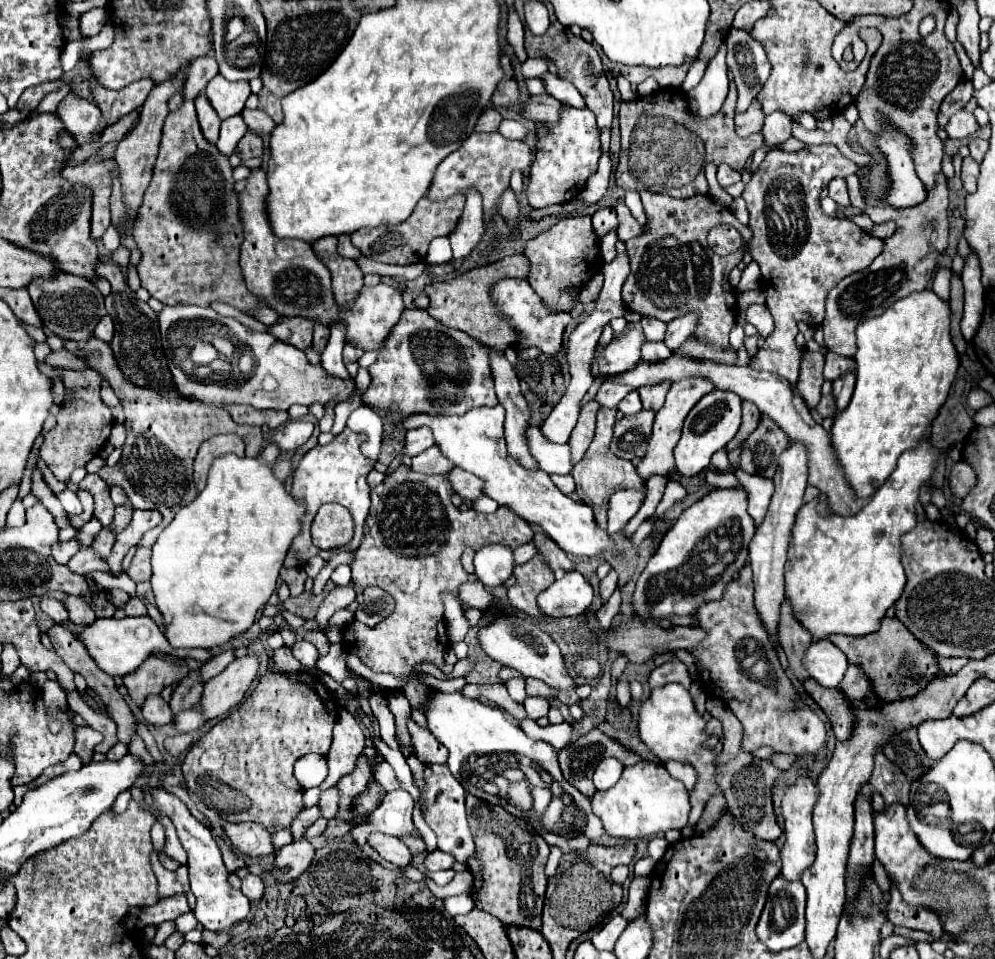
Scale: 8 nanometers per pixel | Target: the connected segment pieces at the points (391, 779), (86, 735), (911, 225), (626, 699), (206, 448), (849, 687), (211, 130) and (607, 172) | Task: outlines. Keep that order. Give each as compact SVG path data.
M387 761L376 766L375 778L386 792L391 792L399 788L399 783L395 773Z
M78 726L76 728L76 746L74 746L74 752L82 758L84 764L88 764L92 760L92 750L94 750L94 746L100 740L102 740L102 734L92 730L90 726Z
M856 174L846 178L851 205L867 214L875 224L881 224L894 220L898 224L898 230L886 238L882 254L864 270L850 274L844 278L826 300L826 318L822 322L824 342L830 348L830 352L852 358L856 352L856 336L854 330L864 318L878 316L886 306L894 304L896 300L904 298L910 292L924 290L928 286L928 280L934 274L936 258L940 252L946 250L946 238L948 238L948 190L946 190L946 176L938 176L938 184L934 190L928 192L928 198L920 206L894 210L894 208L880 208L869 206L861 195L860 183Z
M618 682L616 684L616 700L620 706L628 706L630 704L630 688L628 682Z
M220 434L220 436L212 436L206 442L202 442L198 456L194 460L194 482L198 492L204 488L206 484L206 474L210 464L214 462L214 458L218 458L220 454L232 452L236 456L244 456L244 440L238 434Z
M850 662L844 680L842 680L842 690L848 694L848 698L852 700L862 700L866 696L866 692L870 690L870 680L864 674L864 670L856 664Z
M204 94L196 96L196 112L198 112L198 122L206 140L216 142L218 130L220 130L220 118L216 118L216 112L212 110L212 104L208 102L208 98L204 98Z
M604 154L604 156L600 158L600 162L598 162L596 174L594 174L592 178L588 178L584 190L582 190L577 199L572 201L572 204L566 204L566 206L550 206L550 208L544 208L544 210L536 210L536 212L532 214L532 218L544 218L544 216L548 216L548 214L560 214L560 210L566 210L568 214L576 214L581 209L597 203L608 190L611 173L611 158L608 158L608 156Z

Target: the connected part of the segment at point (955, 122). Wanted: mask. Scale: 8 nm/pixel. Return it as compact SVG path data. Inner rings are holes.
M960 110L950 118L950 122L946 124L944 130L950 138L966 138L966 136L972 136L978 130L978 122L970 112Z

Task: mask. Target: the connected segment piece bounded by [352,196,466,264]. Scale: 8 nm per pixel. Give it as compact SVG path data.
M454 196L442 204L428 202L422 198L416 204L416 210L410 214L408 220L396 224L396 226L376 226L376 228L362 228L352 234L352 244L362 252L362 256L374 260L374 262L386 262L386 264L414 264L422 262L428 250L428 244L438 236L448 236L462 214L466 198Z

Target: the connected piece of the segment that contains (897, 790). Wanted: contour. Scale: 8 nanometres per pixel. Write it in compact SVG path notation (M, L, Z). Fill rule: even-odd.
M876 750L874 754L874 770L868 784L882 794L884 802L888 804L900 802L908 806L910 782L898 766L890 766L890 760L882 754L882 750Z

